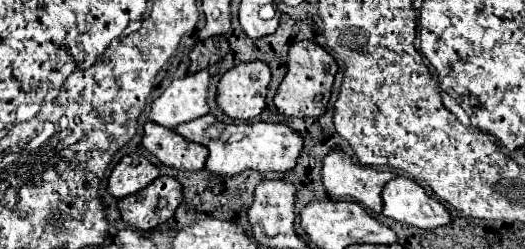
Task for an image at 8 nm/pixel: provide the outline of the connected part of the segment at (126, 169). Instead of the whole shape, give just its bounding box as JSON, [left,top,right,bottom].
[107,155,159,199]

